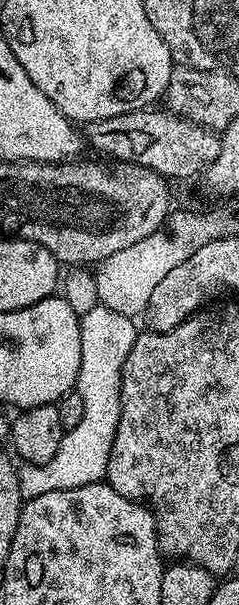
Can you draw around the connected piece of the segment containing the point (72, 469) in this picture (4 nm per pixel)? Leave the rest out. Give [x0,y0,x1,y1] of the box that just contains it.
[18,303,140,499]

